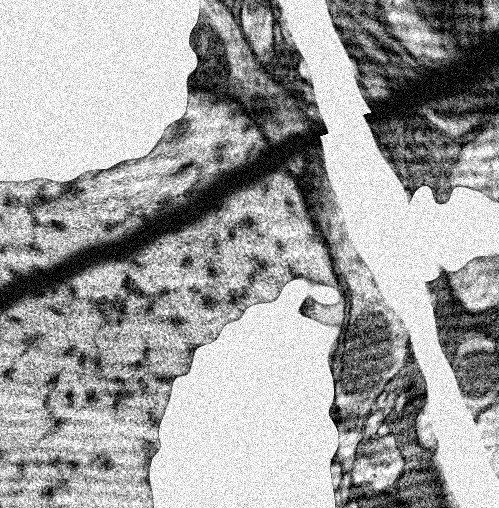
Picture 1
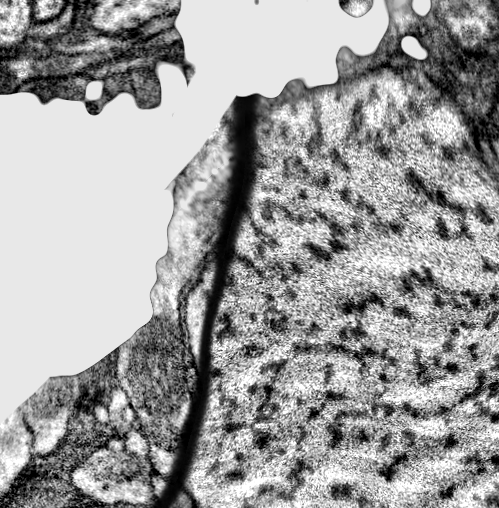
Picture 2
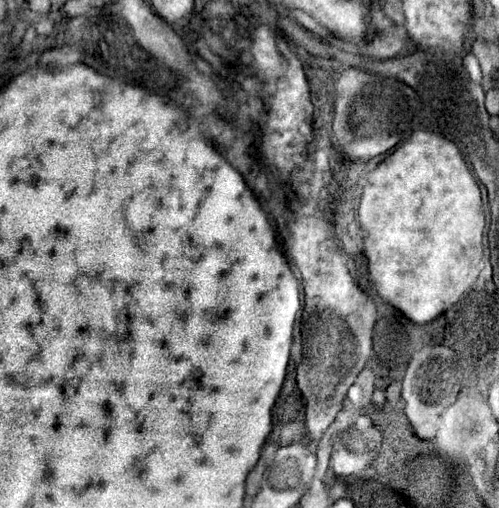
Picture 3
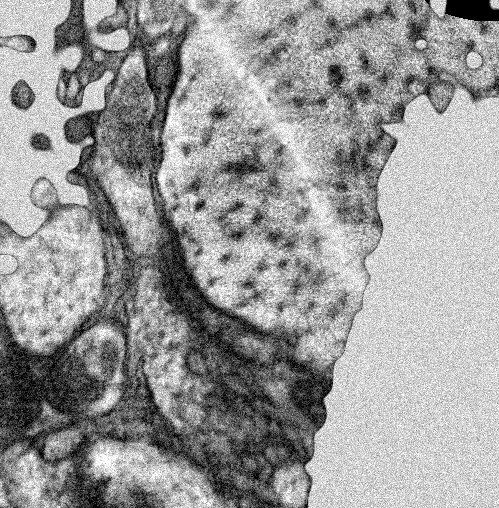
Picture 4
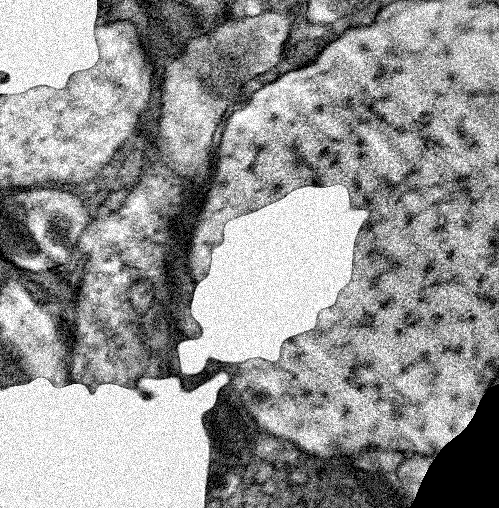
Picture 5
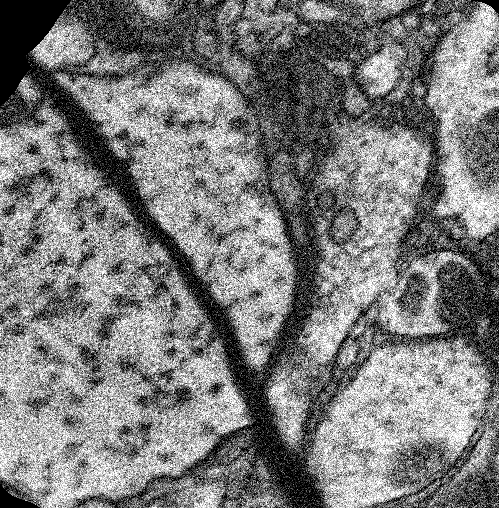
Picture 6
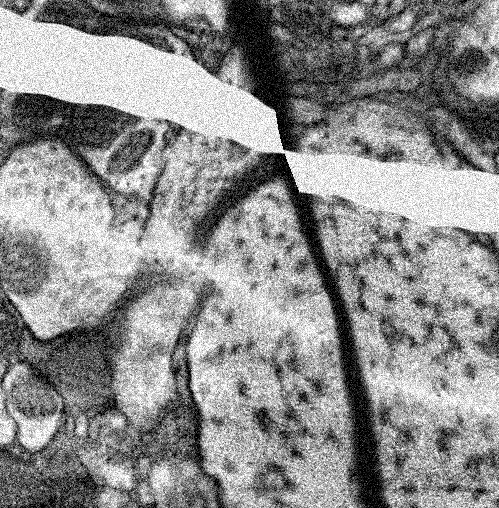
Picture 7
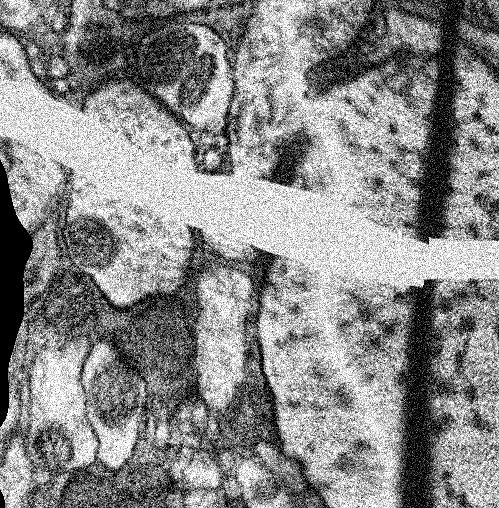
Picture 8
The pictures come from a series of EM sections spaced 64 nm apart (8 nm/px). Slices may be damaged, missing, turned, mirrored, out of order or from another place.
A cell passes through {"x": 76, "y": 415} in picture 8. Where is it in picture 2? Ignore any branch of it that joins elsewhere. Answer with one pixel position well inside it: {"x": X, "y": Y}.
{"x": 6, "y": 449}

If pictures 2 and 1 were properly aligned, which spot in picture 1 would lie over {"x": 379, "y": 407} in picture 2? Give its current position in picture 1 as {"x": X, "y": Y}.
{"x": 91, "y": 361}

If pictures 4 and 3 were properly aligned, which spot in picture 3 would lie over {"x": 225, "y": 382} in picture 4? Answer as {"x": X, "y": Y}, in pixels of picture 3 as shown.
{"x": 234, "y": 89}

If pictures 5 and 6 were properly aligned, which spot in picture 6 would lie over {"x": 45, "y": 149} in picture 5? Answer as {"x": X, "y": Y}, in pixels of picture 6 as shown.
{"x": 419, "y": 378}

